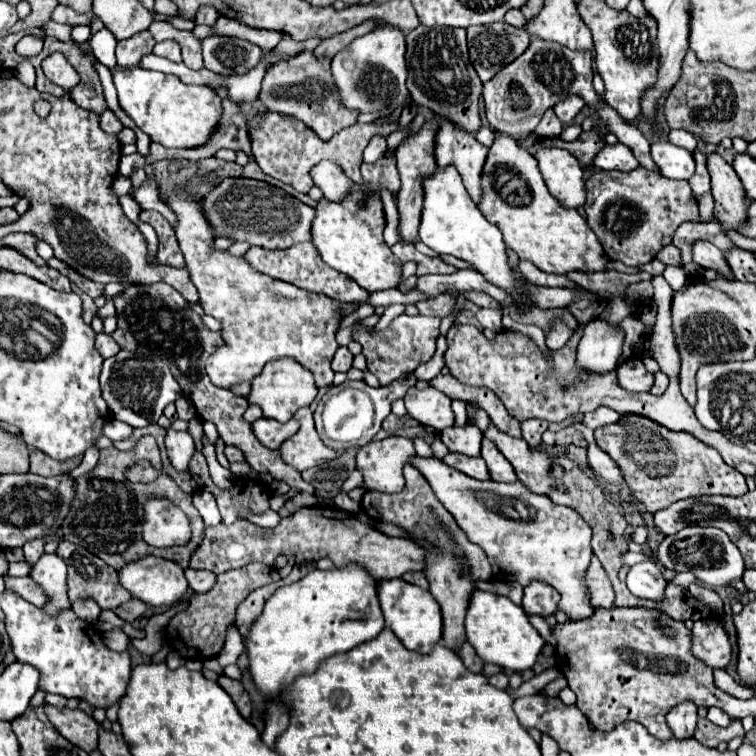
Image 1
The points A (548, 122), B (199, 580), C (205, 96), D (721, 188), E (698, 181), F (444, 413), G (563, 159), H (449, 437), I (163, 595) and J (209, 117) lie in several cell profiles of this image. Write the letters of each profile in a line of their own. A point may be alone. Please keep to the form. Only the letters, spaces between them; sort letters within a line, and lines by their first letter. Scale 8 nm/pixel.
A
B
C J
D
E
F
G
H
I

